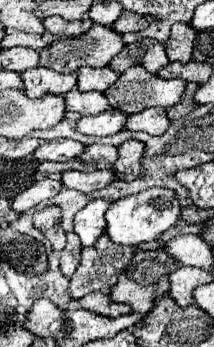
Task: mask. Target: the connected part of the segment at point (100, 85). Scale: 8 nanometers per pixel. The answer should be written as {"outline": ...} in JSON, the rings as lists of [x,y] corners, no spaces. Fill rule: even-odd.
{"outline":[[[105,66],[105,68],[79,68],[77,76],[79,76],[77,88],[81,92],[89,92],[89,90],[105,92],[119,78],[119,74],[115,70],[111,70],[109,66]]]}

